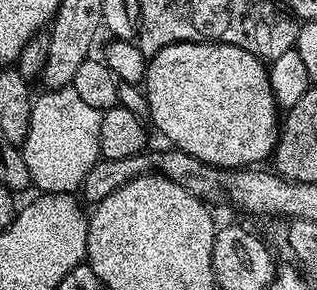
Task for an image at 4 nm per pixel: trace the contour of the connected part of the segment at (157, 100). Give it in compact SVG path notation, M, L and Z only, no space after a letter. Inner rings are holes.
M184 42L183 44L173 44L164 46L154 56L149 57L146 66L146 78L144 89L146 88L146 104L150 107L149 123L158 127L158 132L173 147L179 148L184 154L196 158L205 164L211 164L214 168L224 168L227 170L242 170L247 166L261 165L261 160L269 161L274 155L274 147L278 144L278 134L280 131L280 107L274 100L272 86L269 82L268 68L257 56L252 55L248 50L240 46L231 44L193 44Z

